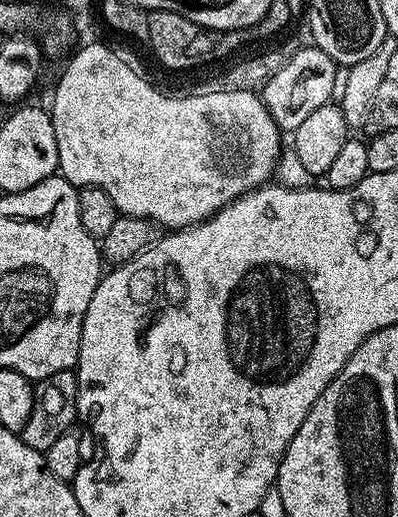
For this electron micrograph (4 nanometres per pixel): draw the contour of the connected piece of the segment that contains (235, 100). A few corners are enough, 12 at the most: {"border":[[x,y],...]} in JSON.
{"border":[[113,48],[66,60],[59,171],[120,215],[204,223],[264,186],[256,92],[173,97]]}

